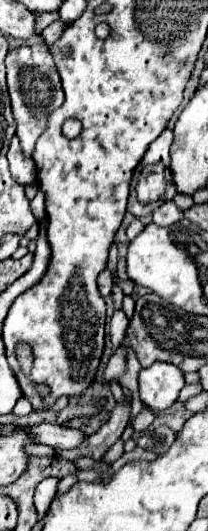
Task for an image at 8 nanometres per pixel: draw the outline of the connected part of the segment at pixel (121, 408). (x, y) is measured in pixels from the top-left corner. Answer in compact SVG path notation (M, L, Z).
M127 398L127 402L115 404L115 408L109 414L109 420L95 434L85 438L85 442L81 446L77 446L77 450L57 450L57 454L65 460L71 460L71 462L75 462L81 456L101 460L103 454L119 440L129 418L131 418L131 402Z

